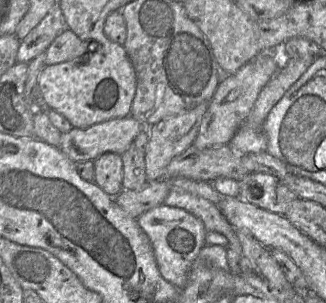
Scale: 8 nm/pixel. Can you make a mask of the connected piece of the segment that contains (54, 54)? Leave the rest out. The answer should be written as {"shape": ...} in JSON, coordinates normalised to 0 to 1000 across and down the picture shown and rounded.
{"shape":[[[199,92],[138,165],[138,211],[215,201],[267,175],[267,142]]]}

